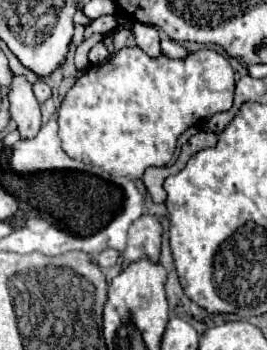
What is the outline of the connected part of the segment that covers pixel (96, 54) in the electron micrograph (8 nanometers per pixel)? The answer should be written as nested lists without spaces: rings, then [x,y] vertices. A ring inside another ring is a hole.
[[[102,41],[96,43],[96,45],[90,49],[90,63],[104,63],[104,61],[108,61],[108,57],[110,57],[110,53],[106,51],[106,47],[104,47]]]

